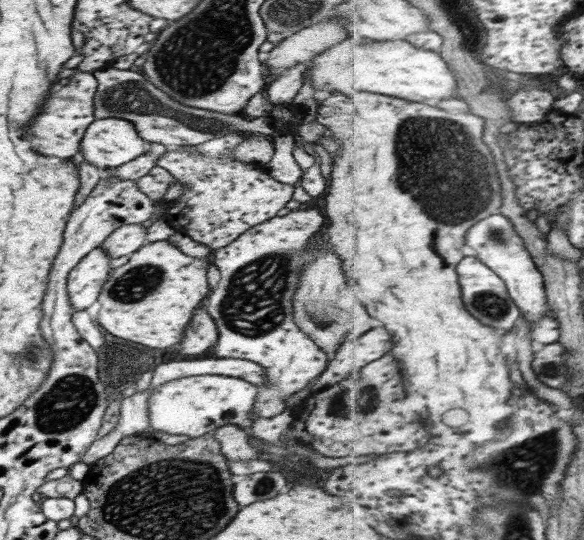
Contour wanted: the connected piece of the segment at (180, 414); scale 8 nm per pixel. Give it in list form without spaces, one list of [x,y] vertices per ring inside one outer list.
[[[213,374],[213,375],[189,376],[169,380],[161,385],[157,385],[157,388],[153,388],[153,390],[151,390],[151,394],[149,394],[149,400],[147,400],[147,411],[149,411],[149,428],[153,429],[153,431],[161,431],[161,433],[167,433],[167,435],[182,435],[190,438],[196,438],[203,434],[212,432],[214,429],[217,429],[222,425],[237,425],[239,426],[239,428],[245,431],[247,437],[261,440],[258,437],[254,437],[249,428],[251,425],[250,411],[251,408],[253,407],[253,402],[255,401],[255,394],[256,393],[254,385],[251,385],[251,383],[247,381],[243,381],[243,379],[237,379],[237,377],[223,377],[217,374]]]

